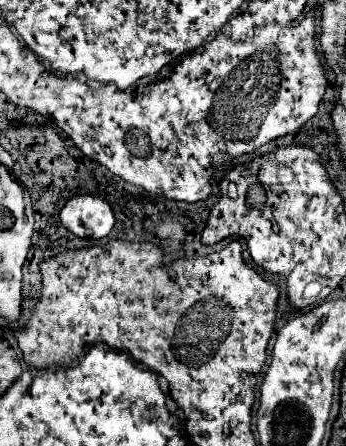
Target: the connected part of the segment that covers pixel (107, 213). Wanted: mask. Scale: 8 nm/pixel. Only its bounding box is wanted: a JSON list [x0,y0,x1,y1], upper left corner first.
[60,196,114,238]

